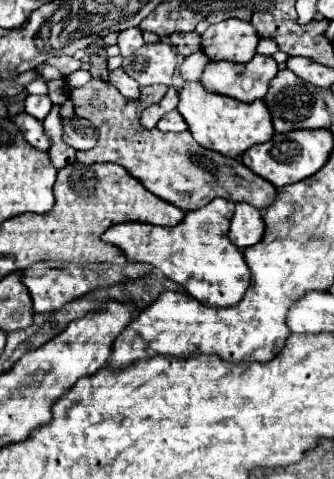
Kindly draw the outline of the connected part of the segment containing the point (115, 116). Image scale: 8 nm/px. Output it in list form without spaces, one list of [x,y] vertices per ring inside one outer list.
[[[92,78],[82,88],[72,88],[70,100],[74,102],[76,116],[90,120],[100,132],[98,144],[92,150],[77,151],[76,159],[86,165],[96,162],[120,164],[152,194],[160,196],[166,202],[172,202],[182,210],[200,208],[216,196],[226,198],[230,202],[248,202],[256,208],[268,206],[276,198],[278,190],[270,182],[248,170],[240,160],[226,158],[216,150],[200,146],[190,132],[168,134],[158,128],[146,130],[140,124],[142,110],[154,102],[160,102],[166,90],[168,88],[164,84],[142,86],[140,98],[130,100],[122,96],[120,90],[114,88],[110,82],[104,82],[100,78]]]

